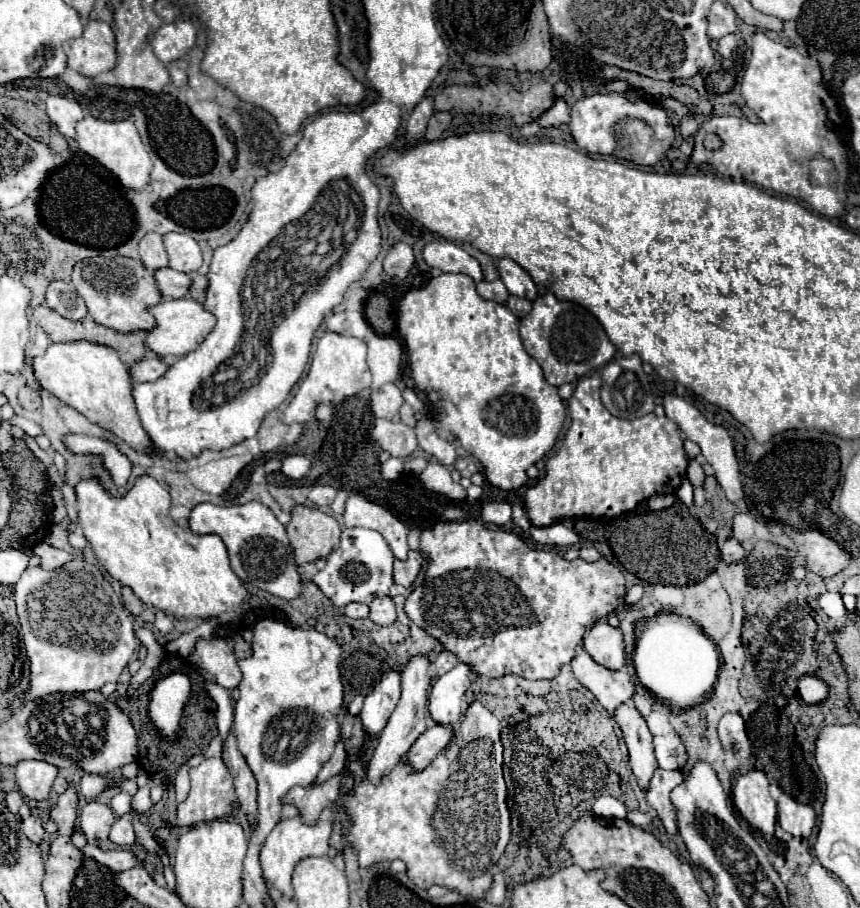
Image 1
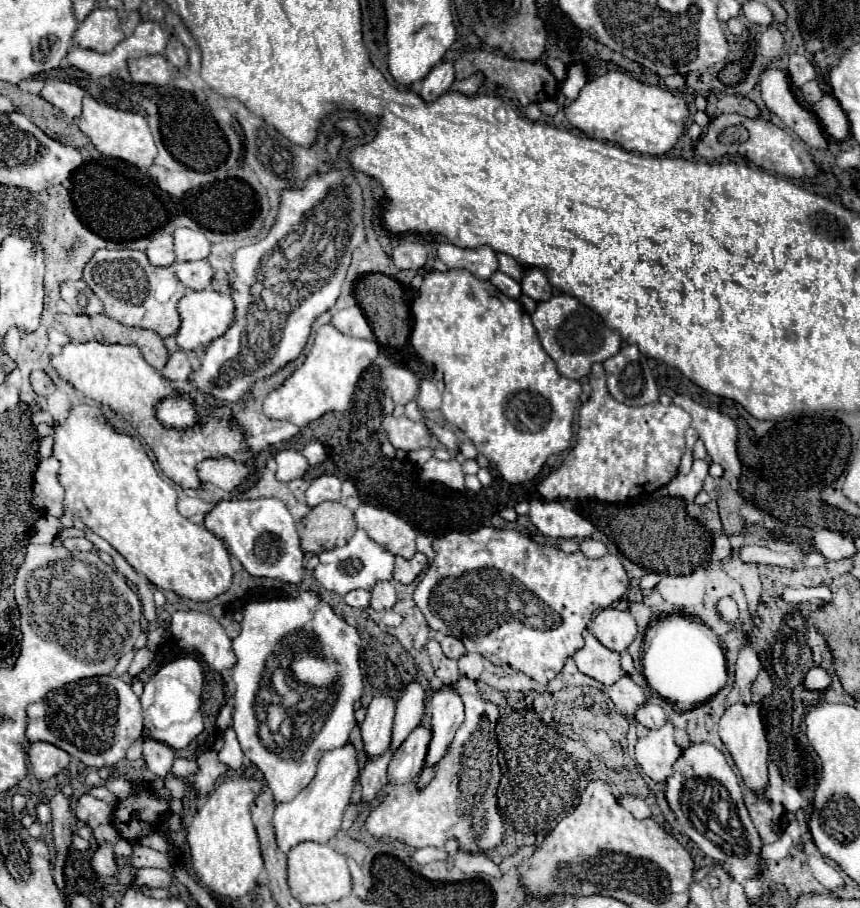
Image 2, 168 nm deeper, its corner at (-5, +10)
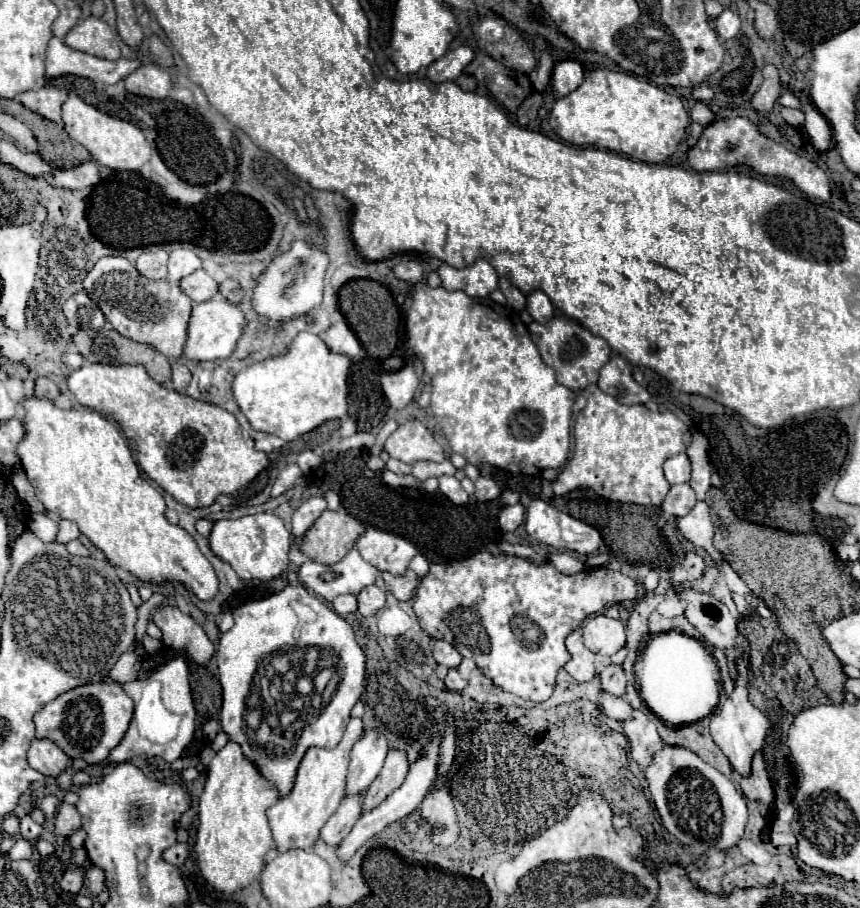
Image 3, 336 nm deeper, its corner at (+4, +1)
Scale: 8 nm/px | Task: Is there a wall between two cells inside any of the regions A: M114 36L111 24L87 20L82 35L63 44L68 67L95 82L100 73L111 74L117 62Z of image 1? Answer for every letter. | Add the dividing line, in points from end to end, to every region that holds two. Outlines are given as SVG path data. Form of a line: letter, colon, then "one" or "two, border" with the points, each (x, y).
A: one

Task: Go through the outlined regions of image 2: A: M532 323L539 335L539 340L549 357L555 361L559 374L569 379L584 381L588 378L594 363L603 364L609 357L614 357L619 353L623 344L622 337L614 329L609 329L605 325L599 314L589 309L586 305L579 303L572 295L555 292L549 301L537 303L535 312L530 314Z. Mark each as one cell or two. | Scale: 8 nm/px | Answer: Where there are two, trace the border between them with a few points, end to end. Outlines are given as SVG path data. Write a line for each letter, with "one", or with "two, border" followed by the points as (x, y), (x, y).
A: one

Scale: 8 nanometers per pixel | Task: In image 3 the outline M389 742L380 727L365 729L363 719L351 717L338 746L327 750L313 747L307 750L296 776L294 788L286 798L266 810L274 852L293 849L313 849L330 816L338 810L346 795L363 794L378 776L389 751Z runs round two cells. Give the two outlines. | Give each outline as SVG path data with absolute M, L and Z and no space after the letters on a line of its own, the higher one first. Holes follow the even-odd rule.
M351 717L338 746L327 750L313 747L307 750L296 776L294 788L286 798L266 810L271 834L274 840L274 852L281 853L293 849L313 849L320 839L320 832L330 816L338 810L346 798L347 773L352 747L364 732L363 719Z
M380 727L364 729L350 753L346 785L348 796L368 791L378 776L389 749L389 742Z

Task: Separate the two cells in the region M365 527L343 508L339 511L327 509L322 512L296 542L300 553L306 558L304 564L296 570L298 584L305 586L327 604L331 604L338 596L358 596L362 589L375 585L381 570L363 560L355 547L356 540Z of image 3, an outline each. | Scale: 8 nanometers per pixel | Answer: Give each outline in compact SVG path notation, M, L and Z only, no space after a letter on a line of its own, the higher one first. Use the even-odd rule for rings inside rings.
M327 509L297 540L297 548L306 559L323 565L334 565L355 547L365 525L347 510Z
M356 547L351 548L334 565L323 565L306 559L304 564L296 571L298 573L298 584L305 586L311 593L317 595L317 597L327 602L327 604L331 604L338 596L358 596L362 589L375 585L377 577L381 575L381 570L363 560Z

